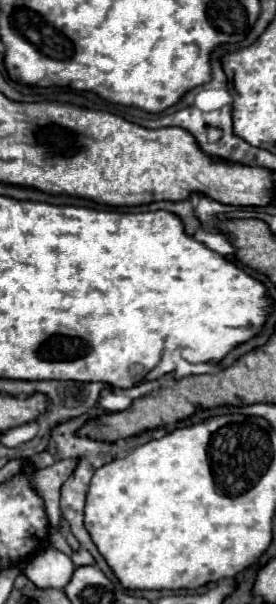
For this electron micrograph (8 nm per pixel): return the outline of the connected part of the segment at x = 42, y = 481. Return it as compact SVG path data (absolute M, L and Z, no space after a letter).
M56 460L52 466L36 470L32 476L32 484L38 490L38 494L44 498L46 514L50 520L50 526L60 530L62 512L60 512L60 488L66 482L66 478L76 470L78 460Z

